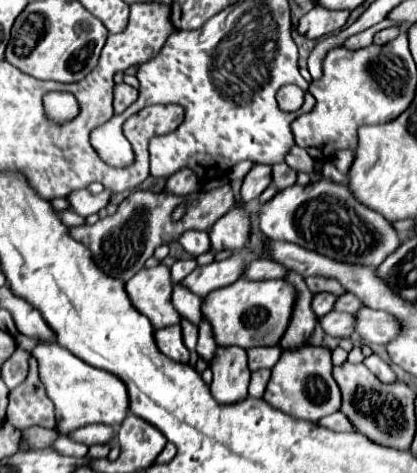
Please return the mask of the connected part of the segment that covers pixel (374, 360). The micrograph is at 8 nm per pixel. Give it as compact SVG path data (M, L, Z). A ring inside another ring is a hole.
M371 354L369 358L365 358L363 364L365 364L381 382L395 382L395 380L397 380L395 372L393 372L377 354Z

